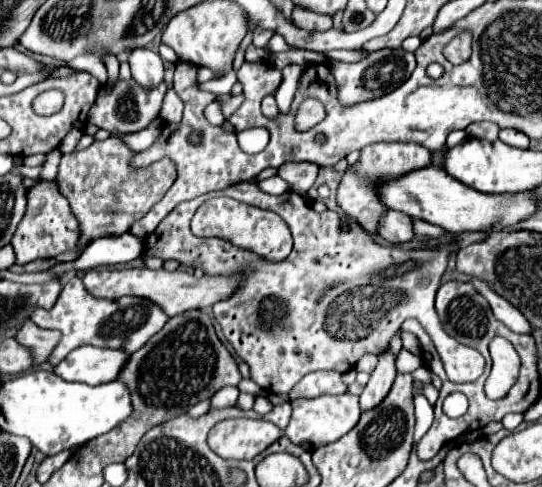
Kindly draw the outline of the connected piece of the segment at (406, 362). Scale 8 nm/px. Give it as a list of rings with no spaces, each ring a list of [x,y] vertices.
[[[402,349],[402,351],[398,353],[398,357],[396,357],[396,371],[398,371],[398,373],[412,373],[412,371],[416,371],[418,367],[422,367],[422,357],[412,355],[412,353],[406,351],[406,349]]]

